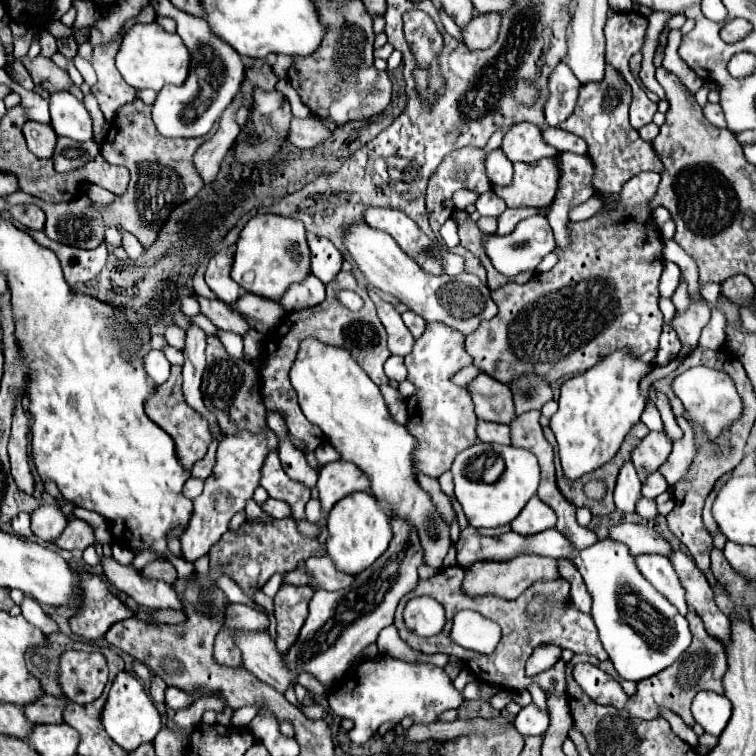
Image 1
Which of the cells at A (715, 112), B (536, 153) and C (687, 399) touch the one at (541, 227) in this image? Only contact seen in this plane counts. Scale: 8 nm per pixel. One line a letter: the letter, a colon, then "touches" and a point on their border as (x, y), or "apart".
A: apart
B: apart
C: apart

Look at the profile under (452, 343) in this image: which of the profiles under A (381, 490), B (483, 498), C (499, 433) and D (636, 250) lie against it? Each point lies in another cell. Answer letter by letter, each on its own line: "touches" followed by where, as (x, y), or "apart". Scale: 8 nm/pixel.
A: touches (414, 447)
B: touches (460, 452)
C: touches (475, 430)
D: touches (466, 350)

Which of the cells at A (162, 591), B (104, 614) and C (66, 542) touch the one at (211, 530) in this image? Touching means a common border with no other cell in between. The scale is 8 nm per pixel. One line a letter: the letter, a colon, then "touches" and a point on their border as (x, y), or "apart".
A: apart
B: apart
C: apart

